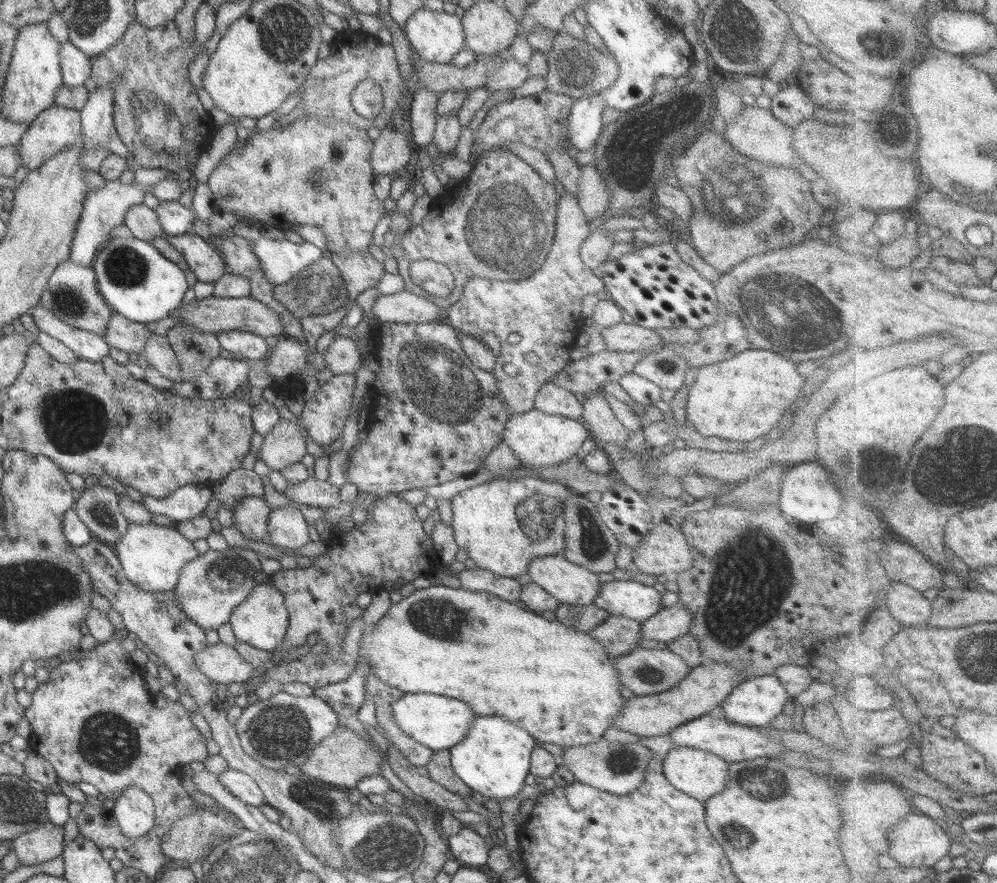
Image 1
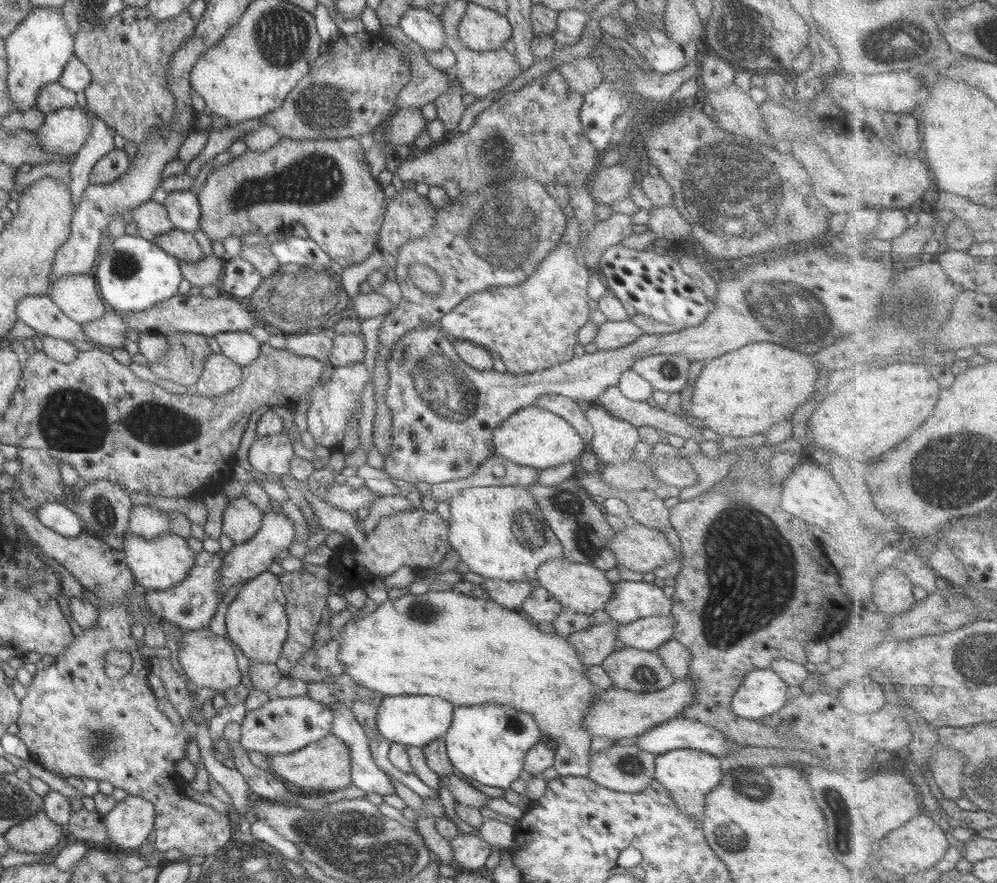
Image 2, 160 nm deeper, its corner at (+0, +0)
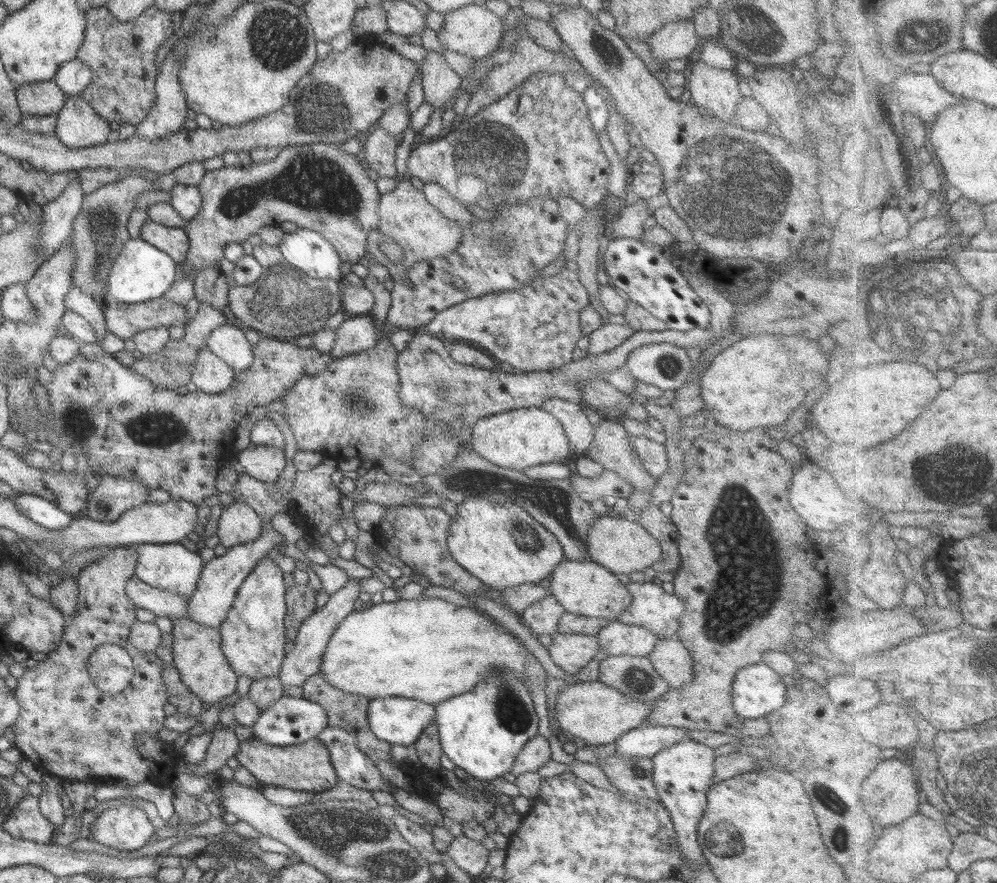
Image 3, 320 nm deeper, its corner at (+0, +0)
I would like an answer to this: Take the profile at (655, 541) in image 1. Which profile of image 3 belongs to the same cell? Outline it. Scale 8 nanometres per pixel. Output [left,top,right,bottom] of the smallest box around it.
[585,513,662,575]

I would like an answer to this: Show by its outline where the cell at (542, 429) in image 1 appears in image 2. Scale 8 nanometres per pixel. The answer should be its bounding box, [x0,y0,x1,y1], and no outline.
[492,404,588,471]

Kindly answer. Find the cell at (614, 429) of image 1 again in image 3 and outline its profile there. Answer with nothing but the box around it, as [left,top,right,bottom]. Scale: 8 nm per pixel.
[585,417,658,491]

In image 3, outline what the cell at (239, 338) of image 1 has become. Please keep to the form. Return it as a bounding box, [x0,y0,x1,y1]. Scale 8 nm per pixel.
[206,323,254,374]

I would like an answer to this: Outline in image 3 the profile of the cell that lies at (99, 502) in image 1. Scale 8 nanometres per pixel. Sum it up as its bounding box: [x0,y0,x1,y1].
[84,476,151,522]

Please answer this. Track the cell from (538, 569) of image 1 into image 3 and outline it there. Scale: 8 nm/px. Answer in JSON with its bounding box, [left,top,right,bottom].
[548,559,633,621]

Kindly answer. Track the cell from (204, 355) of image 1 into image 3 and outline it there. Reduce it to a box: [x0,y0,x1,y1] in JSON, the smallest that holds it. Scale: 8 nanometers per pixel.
[130,339,198,391]

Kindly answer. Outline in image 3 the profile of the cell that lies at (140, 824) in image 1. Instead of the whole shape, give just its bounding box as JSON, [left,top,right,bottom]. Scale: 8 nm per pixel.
[90,804,156,852]

